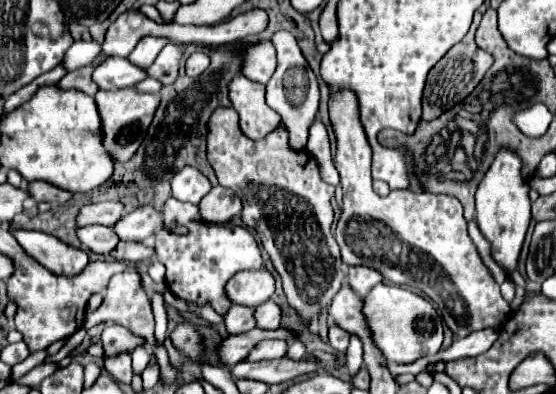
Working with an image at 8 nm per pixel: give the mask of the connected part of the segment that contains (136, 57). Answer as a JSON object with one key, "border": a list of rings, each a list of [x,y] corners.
{"border":[[[144,37],[140,39],[140,43],[136,45],[136,49],[128,55],[128,59],[134,63],[134,65],[140,65],[144,69],[148,69],[148,65],[152,65],[152,61],[156,59],[156,55],[162,51],[162,47],[166,47],[168,43],[174,43],[174,45],[184,45],[184,43],[178,43],[178,41],[170,41],[170,39],[164,39],[164,37]]]}

